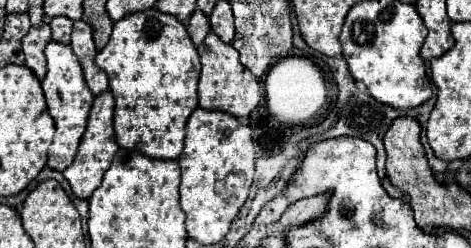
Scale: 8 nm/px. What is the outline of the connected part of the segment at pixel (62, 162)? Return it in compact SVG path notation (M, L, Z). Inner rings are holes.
M51 41L45 47L45 55L47 55L47 77L41 81L41 85L43 85L43 91L45 91L45 99L47 99L47 109L53 117L53 121L55 121L55 127L57 127L53 143L49 147L47 165L55 171L65 171L77 155L79 141L85 133L89 111L91 111L95 97L91 95L91 91L89 91L89 87L83 79L81 65L79 65L79 61L77 61L77 57L75 57L75 53L69 45Z

